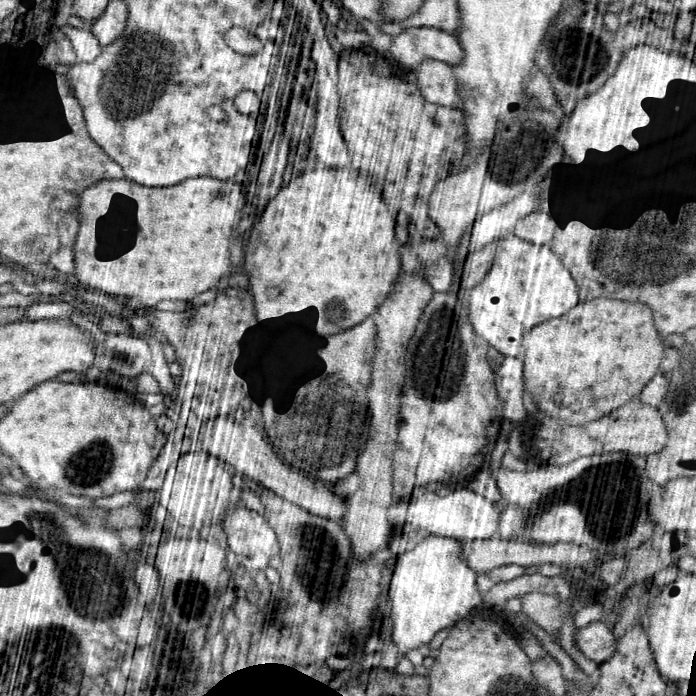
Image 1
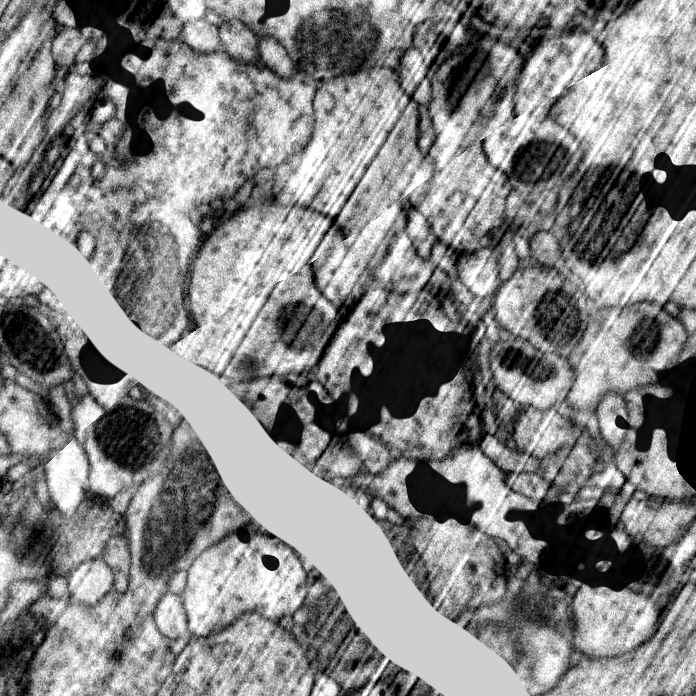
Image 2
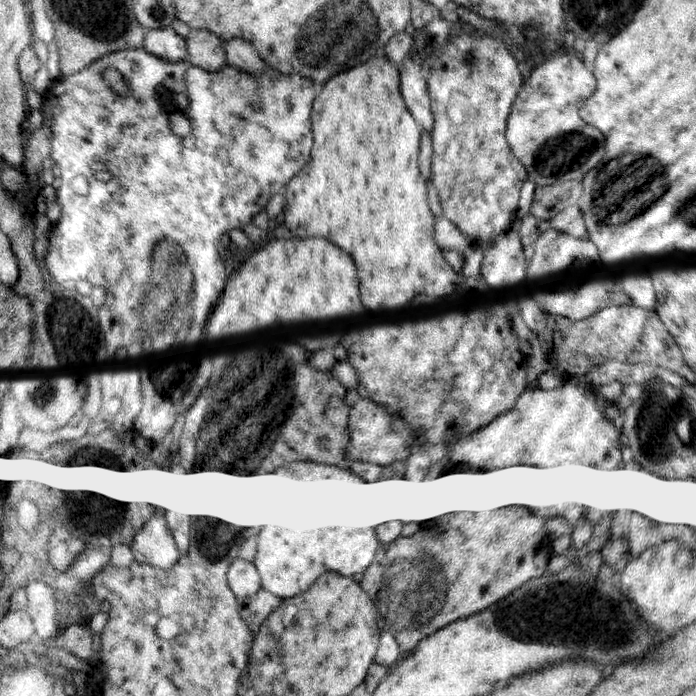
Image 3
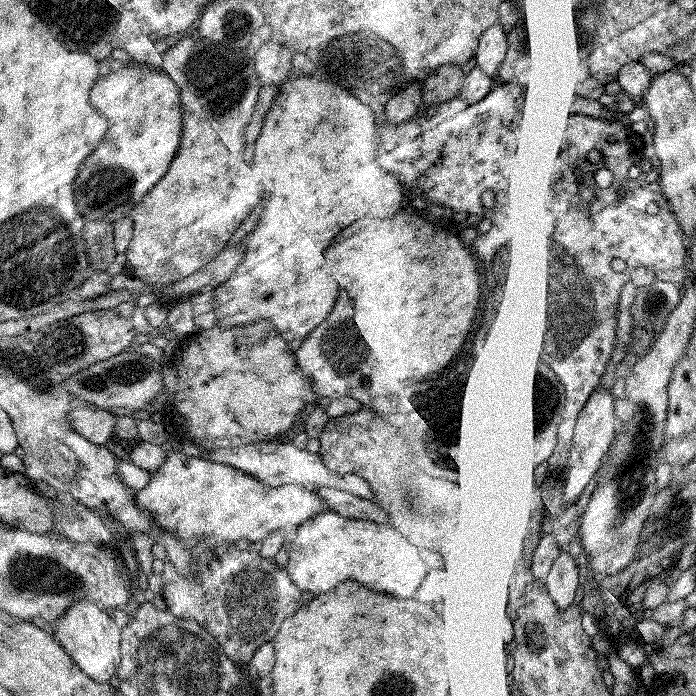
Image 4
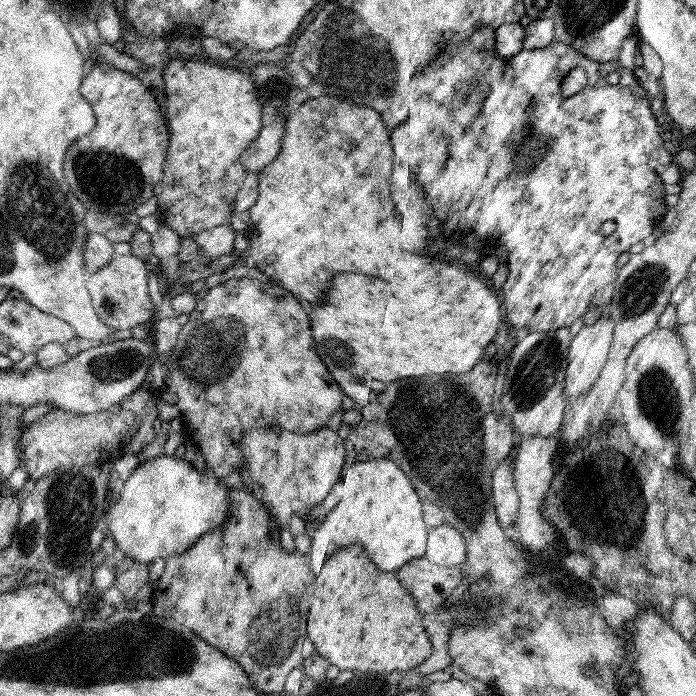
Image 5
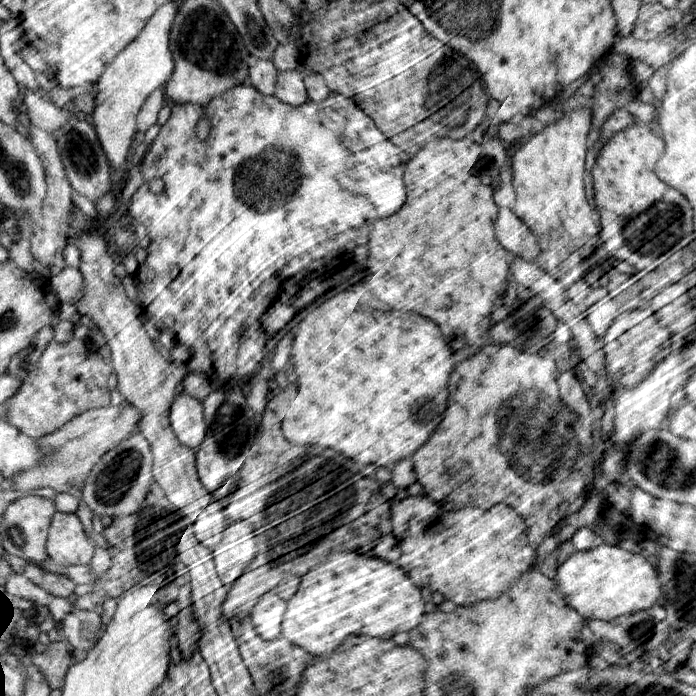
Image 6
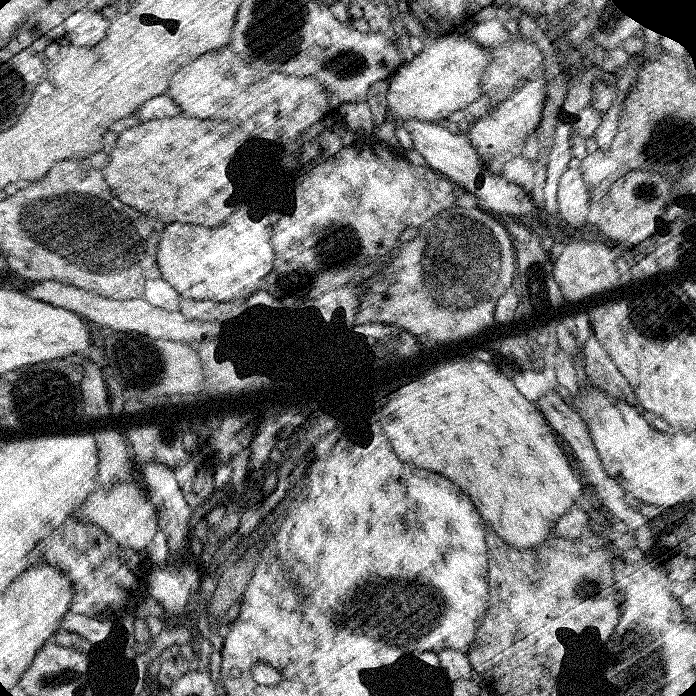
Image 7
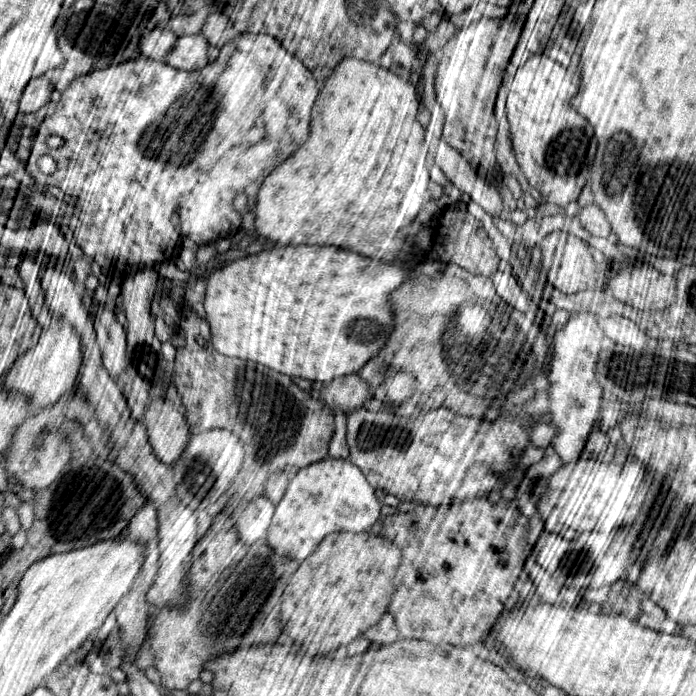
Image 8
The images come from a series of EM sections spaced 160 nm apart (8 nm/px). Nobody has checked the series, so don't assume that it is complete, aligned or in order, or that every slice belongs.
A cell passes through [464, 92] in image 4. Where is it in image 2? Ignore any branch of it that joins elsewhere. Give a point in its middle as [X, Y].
[203, 37]

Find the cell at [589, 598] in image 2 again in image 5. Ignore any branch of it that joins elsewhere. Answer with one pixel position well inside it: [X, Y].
[10, 622]

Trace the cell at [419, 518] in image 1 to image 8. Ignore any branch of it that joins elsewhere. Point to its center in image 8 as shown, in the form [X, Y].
[575, 397]

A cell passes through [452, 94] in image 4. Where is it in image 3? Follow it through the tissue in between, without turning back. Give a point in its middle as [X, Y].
[206, 51]

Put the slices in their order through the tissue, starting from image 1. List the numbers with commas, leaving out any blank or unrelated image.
1, 7, 8, 6, 5, 3, 2, 4

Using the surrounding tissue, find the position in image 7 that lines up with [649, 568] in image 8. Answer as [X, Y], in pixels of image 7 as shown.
[420, 19]

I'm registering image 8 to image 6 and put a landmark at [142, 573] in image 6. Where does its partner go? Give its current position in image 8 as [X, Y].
[60, 546]

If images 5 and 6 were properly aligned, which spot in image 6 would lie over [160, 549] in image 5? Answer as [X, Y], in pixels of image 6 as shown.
[589, 611]

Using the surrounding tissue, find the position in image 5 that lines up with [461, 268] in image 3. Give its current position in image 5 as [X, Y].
[220, 264]

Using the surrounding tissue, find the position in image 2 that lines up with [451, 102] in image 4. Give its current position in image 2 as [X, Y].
[237, 67]

